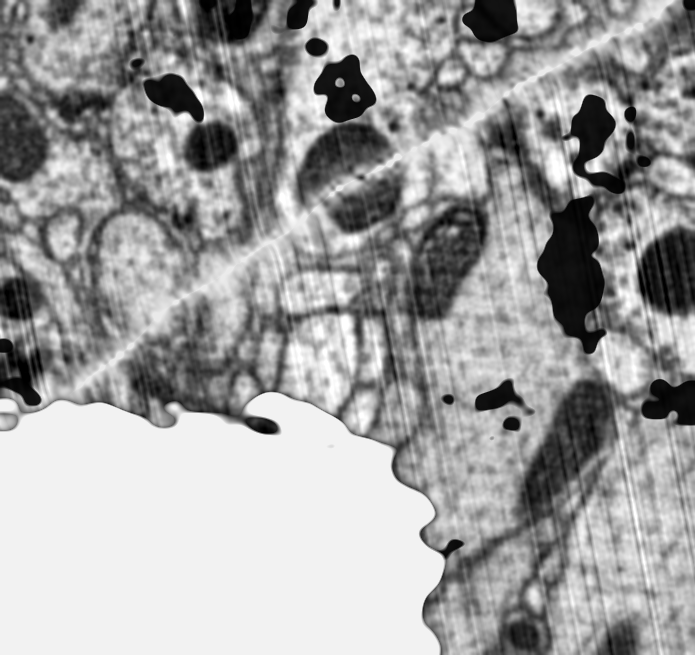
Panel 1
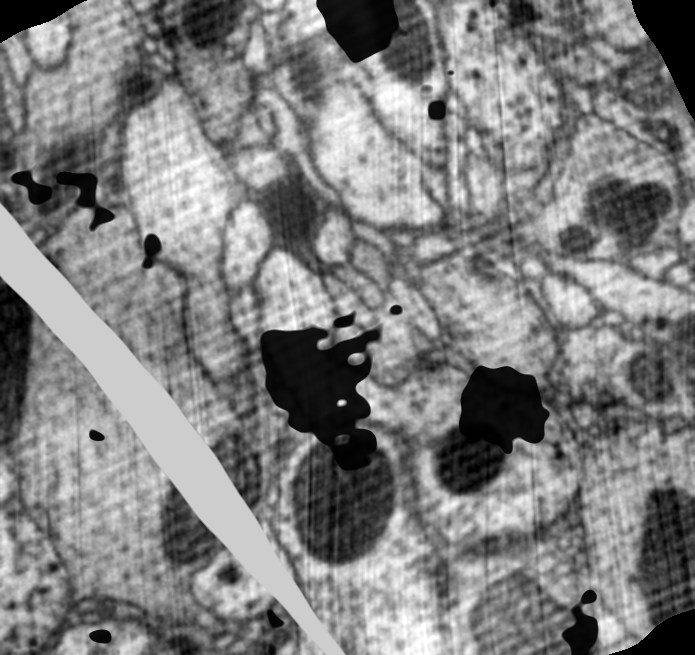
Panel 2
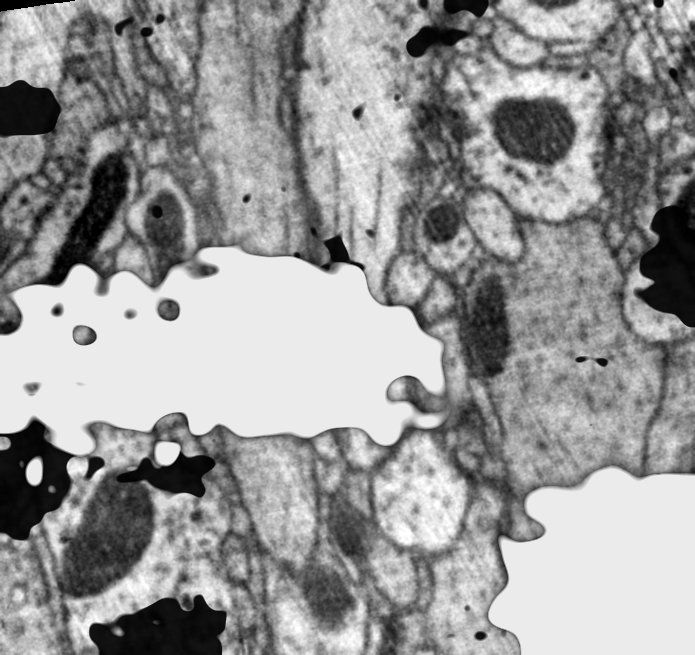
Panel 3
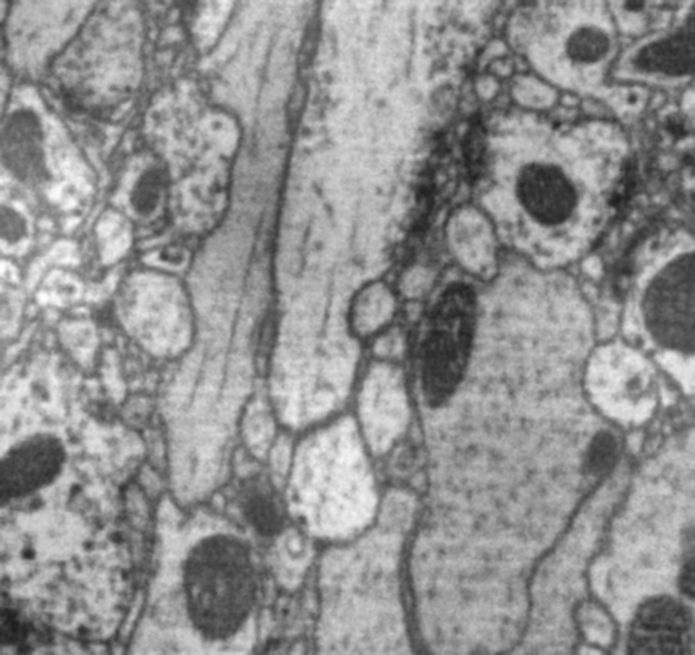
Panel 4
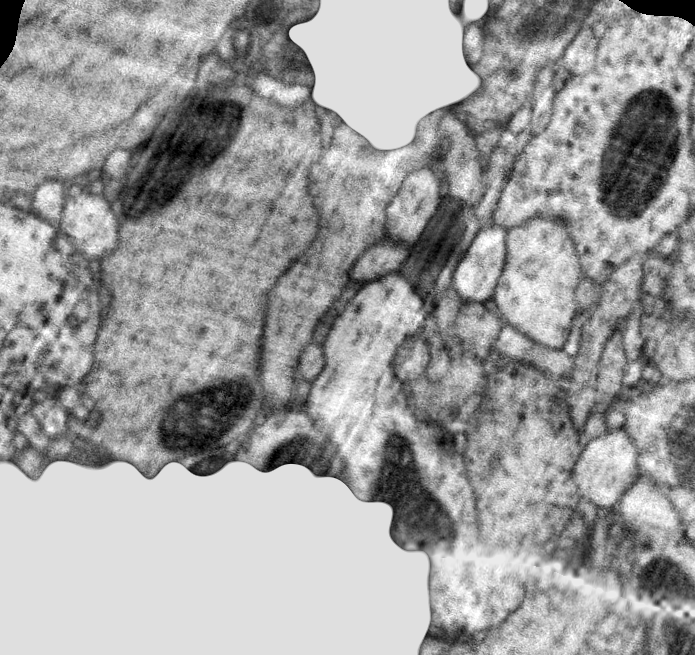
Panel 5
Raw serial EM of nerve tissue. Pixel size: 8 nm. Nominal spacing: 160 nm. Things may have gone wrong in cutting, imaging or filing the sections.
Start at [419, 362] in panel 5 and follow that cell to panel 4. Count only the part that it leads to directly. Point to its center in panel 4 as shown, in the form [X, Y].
[376, 306]

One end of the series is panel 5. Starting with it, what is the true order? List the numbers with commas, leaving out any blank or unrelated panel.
5, 2, 1, 4, 3

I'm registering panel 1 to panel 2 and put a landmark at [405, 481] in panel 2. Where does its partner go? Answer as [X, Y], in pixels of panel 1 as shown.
[284, 170]

